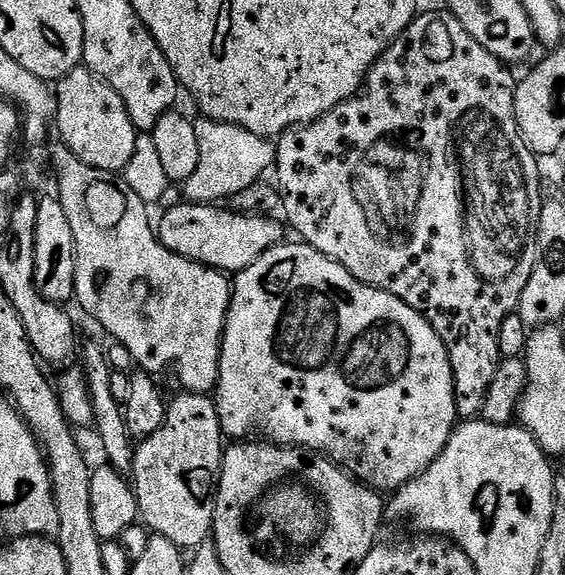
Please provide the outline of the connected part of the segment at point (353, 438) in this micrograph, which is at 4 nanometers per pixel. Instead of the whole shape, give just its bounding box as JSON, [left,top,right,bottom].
[213,242,455,494]

